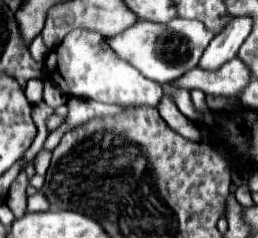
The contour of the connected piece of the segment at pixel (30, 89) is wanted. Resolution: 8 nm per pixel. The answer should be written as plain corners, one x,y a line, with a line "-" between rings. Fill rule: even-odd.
30,79
26,83
26,97
30,103
40,103
42,101
42,89
44,89
44,81
42,79

